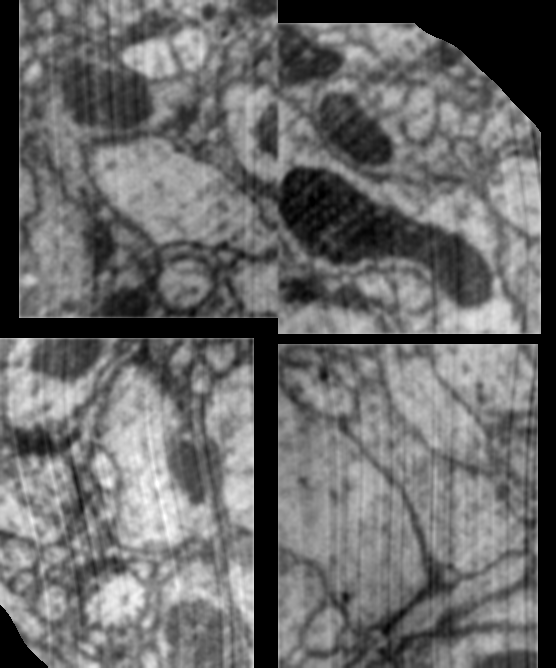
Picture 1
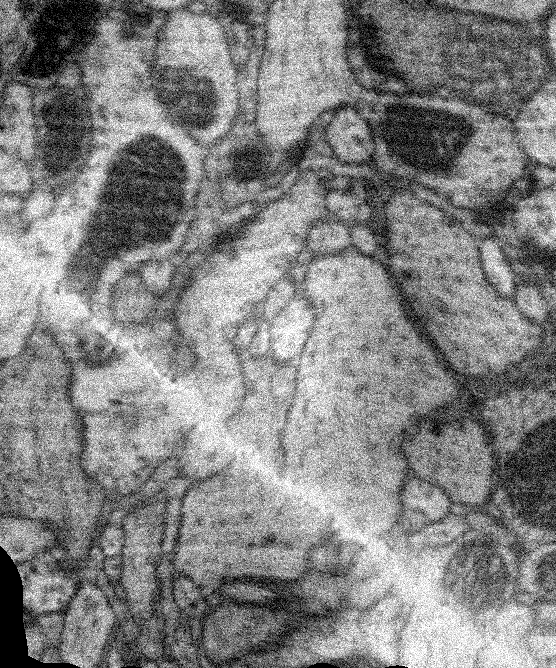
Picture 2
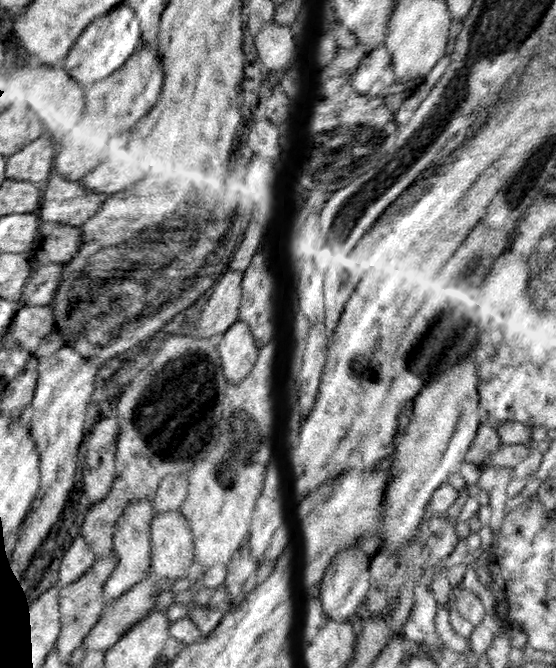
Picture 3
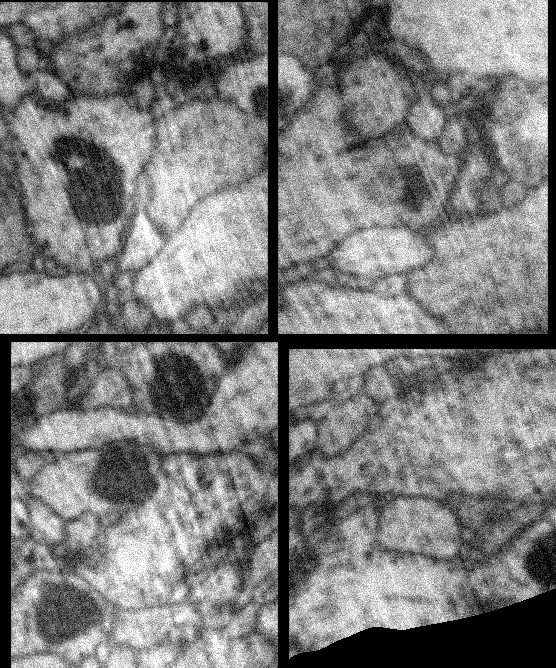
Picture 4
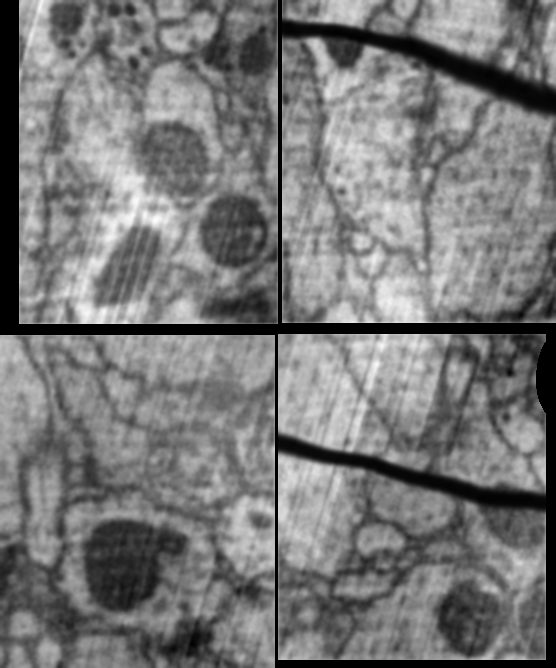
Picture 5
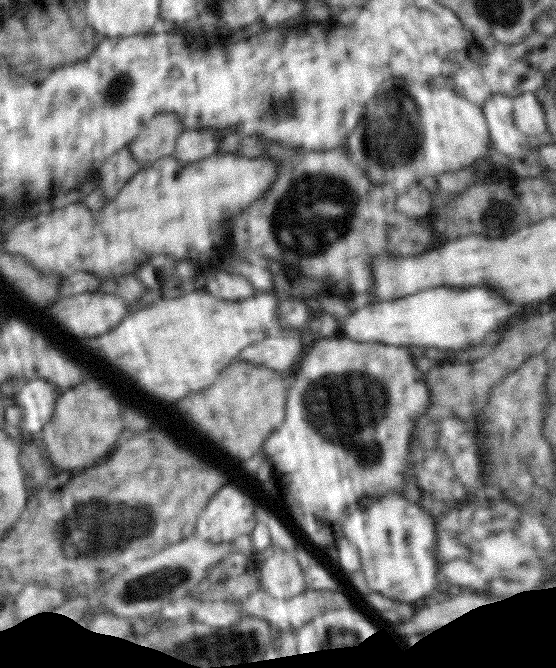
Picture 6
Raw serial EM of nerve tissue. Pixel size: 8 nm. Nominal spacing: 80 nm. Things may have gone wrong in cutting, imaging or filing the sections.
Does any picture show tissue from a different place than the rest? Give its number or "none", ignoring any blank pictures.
3

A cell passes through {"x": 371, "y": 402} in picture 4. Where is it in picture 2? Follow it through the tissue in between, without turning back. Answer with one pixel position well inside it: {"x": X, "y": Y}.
{"x": 134, "y": 302}

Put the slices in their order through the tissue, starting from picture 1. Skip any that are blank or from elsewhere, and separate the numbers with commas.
1, 2, 5, 6, 4

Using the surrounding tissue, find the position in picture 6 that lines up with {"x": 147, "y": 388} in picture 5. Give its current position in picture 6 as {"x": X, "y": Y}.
{"x": 532, "y": 401}

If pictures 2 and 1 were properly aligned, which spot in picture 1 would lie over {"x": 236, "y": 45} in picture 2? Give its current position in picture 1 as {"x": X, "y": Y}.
{"x": 214, "y": 132}

